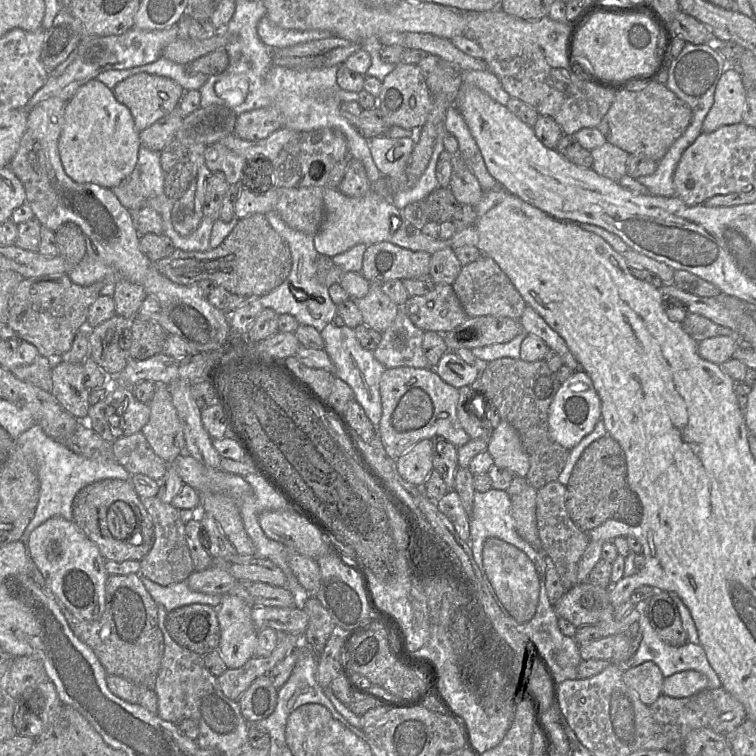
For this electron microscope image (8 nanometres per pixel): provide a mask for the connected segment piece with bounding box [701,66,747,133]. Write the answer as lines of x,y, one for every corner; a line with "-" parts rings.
727,66
716,85
714,102
703,121
701,133
711,133
722,126
742,122
746,94
737,67

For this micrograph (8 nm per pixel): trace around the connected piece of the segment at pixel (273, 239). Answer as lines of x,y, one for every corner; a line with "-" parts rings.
270,211
267,214
255,213
240,219
231,233
216,248
207,251
176,249
168,257
157,261
156,267
161,274
177,284
192,285
207,279
231,293
245,297
260,297
264,308
270,308
279,315
292,315
300,325
309,325
322,331
338,314
338,308
328,293
329,287
320,280
316,267
317,256
314,236
291,228
276,212

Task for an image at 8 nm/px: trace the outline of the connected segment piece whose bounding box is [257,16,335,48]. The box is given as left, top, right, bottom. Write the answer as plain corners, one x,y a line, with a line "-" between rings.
267,16
261,18
257,26
261,41
269,48
283,48
313,40
335,37
324,30
289,30
273,22

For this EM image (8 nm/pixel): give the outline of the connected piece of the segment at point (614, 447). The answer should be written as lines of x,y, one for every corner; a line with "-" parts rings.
610,435
591,443
580,455
566,484
565,507
574,524
583,531
601,525
619,508
619,493
625,491
626,458
621,445

